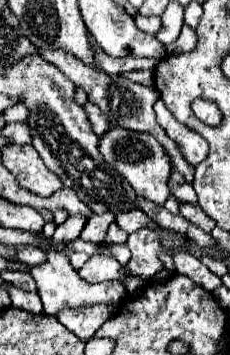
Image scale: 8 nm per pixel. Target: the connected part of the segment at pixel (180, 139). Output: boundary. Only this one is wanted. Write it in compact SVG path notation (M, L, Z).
M157 99L153 108L156 108L156 115L161 119L161 125L165 131L169 131L169 137L173 137L173 141L179 145L180 151L185 159L191 165L201 163L207 157L207 141L203 141L203 137L199 137L195 131L187 129L183 123L179 123L169 109L163 105L161 99Z

